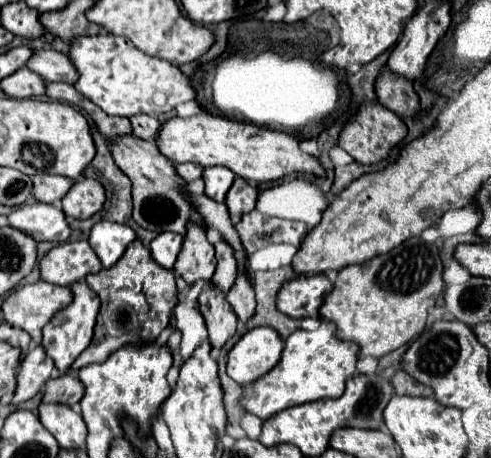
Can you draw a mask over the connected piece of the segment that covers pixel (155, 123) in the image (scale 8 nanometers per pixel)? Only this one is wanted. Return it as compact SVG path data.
M139 114L137 118L129 118L131 124L133 124L133 134L141 140L157 140L159 136L159 130L161 130L161 124L157 118L151 118L151 116L145 116L145 114Z

